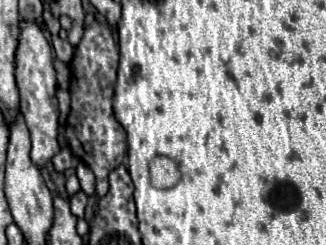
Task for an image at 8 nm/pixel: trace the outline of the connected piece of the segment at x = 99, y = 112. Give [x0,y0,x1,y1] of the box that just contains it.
[66,21,126,195]

